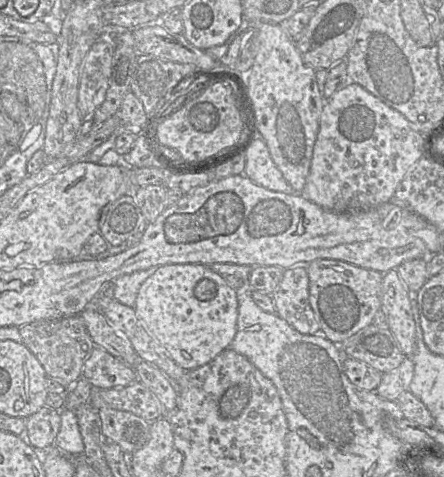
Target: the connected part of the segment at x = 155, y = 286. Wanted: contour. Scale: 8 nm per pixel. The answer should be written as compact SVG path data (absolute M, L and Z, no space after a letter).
M202 264L157 267L141 285L134 310L173 361L189 371L230 348L237 333L238 299L224 277Z

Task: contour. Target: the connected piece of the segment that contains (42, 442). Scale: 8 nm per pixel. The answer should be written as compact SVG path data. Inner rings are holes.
M43 406L36 413L24 418L24 439L30 446L43 450L54 445L61 425L60 411Z

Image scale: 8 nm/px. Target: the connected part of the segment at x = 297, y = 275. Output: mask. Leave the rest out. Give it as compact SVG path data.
M307 265L284 270L283 278L272 294L276 314L302 334L321 335L320 325L309 302Z

